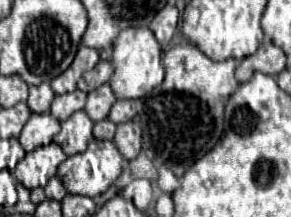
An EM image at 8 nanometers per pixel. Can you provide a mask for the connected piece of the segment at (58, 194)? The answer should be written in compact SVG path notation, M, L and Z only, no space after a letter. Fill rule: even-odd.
M53 177L53 179L49 179L49 183L47 183L47 187L45 187L45 195L47 195L47 199L61 201L61 199L67 195L67 191L65 191L63 183L61 183L57 177Z

